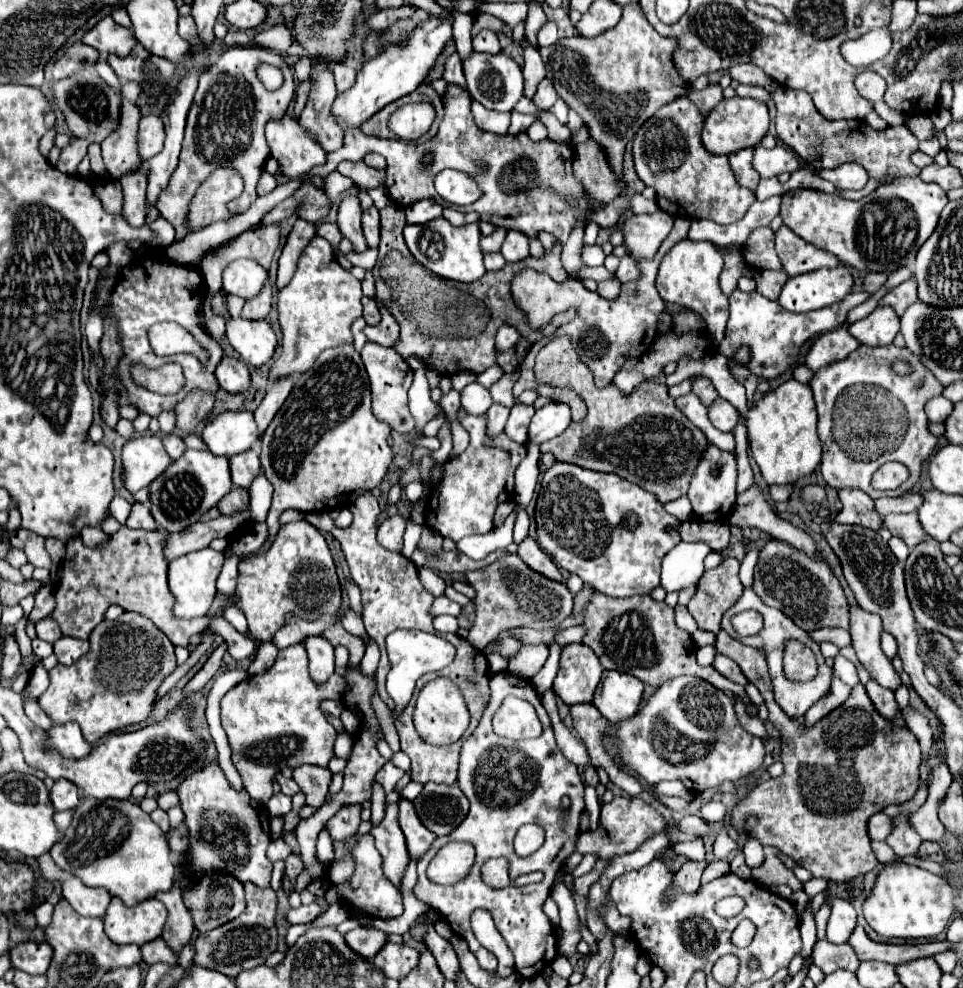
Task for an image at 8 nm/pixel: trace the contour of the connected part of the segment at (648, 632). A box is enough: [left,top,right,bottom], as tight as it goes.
[572,586,756,714]

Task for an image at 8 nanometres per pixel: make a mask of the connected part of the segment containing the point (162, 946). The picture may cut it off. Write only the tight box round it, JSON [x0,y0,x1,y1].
[142,938,178,966]

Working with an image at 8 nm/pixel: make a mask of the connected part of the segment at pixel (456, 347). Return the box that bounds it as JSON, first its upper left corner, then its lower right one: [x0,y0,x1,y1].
[372,206,568,376]

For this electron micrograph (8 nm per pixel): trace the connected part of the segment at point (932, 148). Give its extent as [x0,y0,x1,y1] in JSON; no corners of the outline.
[918,137,941,156]

